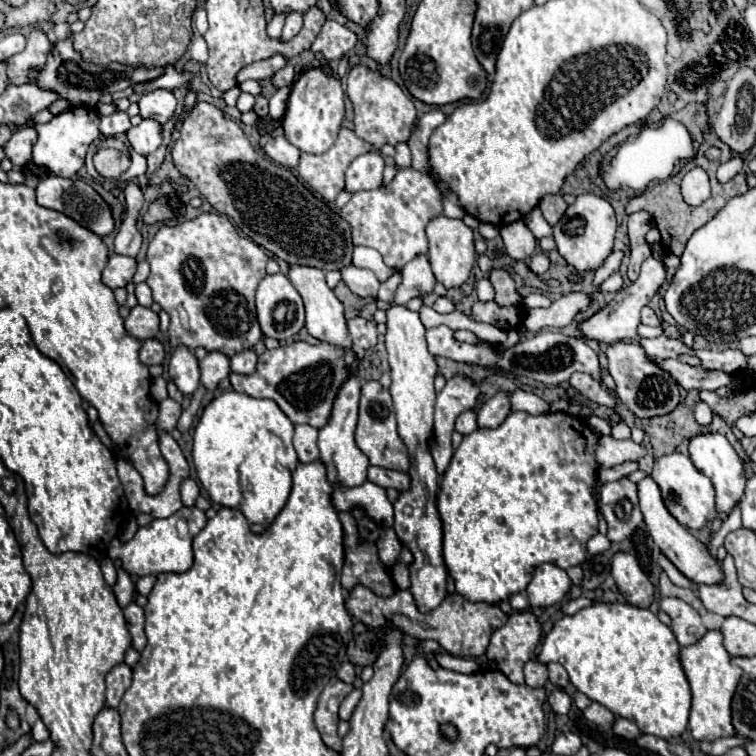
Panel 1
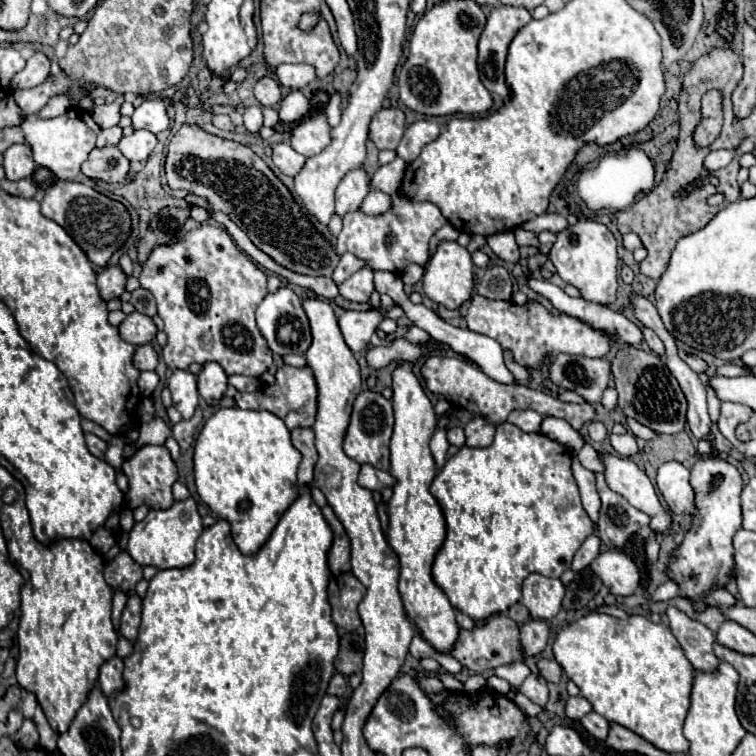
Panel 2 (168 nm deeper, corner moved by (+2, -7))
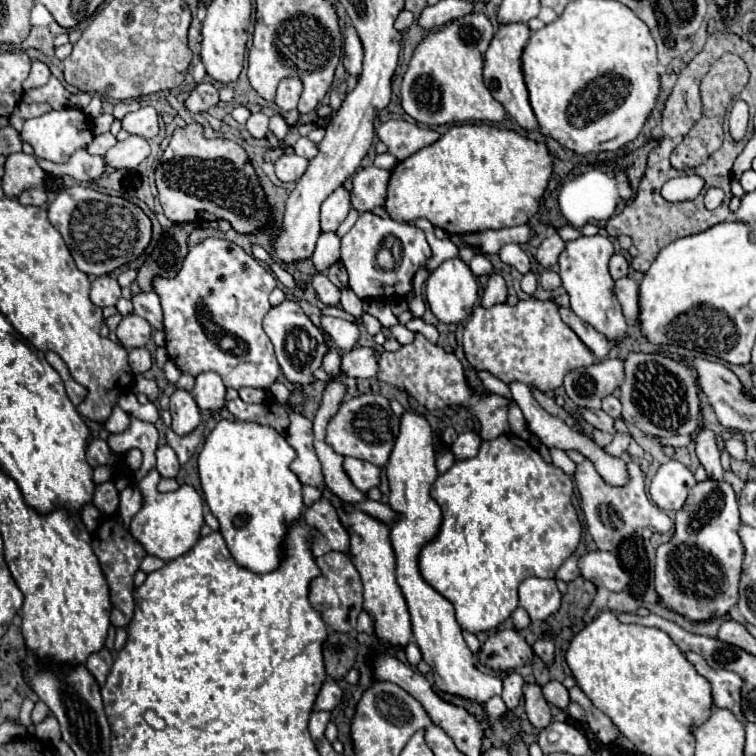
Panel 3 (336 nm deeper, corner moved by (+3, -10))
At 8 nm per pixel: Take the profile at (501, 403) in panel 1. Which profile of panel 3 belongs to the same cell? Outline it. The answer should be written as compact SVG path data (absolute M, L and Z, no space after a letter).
M466 431L462 435L458 435L458 439L450 445L450 451L454 453L454 459L456 461L462 461L462 459L472 459L478 449L480 449L480 435L476 435L474 431Z

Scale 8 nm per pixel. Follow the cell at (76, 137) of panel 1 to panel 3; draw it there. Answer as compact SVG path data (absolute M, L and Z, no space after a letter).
M66 107L60 111L48 111L46 115L26 119L20 137L22 137L22 141L32 145L36 157L42 157L42 159L48 159L54 163L66 163L74 151L90 145L90 141L92 141L90 119L88 119L88 115L84 115L82 111L78 111L74 107Z

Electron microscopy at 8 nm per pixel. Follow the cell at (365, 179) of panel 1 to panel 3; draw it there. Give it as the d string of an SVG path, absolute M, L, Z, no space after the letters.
M338 187L324 203L320 209L320 227L324 233L336 231L338 225L346 219L350 211L350 193L344 187Z

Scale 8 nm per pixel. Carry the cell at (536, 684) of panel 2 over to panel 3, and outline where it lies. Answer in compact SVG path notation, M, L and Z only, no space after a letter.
M526 683L524 685L524 697L526 697L526 715L528 715L530 723L536 729L548 727L552 721L552 715L550 715L550 707L548 707L540 687L536 683Z

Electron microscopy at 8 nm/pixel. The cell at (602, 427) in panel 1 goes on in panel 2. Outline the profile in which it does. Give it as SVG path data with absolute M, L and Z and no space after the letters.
M627 432L623 436L611 434L611 446L623 456L633 456L637 452L637 442L635 442L635 436L631 432Z

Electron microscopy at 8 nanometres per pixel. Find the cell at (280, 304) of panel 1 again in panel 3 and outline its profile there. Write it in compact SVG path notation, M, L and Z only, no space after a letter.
M284 301L278 307L272 307L268 311L268 315L264 317L264 331L270 337L274 351L276 351L276 359L282 367L284 377L298 387L306 387L316 383L314 379L314 371L322 367L322 359L326 355L326 351L330 351L324 333L308 319L308 315L300 309L300 305L296 301Z

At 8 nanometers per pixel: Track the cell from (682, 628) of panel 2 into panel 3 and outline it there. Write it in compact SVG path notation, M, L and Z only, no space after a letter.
M688 651L686 659L696 667L696 671L706 677L712 685L712 697L714 697L714 705L720 709L730 709L738 721L744 721L742 709L740 709L740 687L742 687L742 679L734 673L734 671L718 671L712 669L702 655Z

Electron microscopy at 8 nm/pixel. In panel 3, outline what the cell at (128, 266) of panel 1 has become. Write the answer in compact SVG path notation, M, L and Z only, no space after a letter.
M104 275L104 277L96 277L92 281L92 291L90 291L90 299L94 305L98 307L108 307L108 305L116 305L116 301L120 299L120 285L114 277Z

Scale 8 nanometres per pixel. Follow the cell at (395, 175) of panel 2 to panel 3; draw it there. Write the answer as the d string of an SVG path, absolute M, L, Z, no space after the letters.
M378 167L358 169L352 177L352 191L350 191L352 207L358 213L364 213L384 205L388 179L390 179L390 171L386 169L378 169Z

